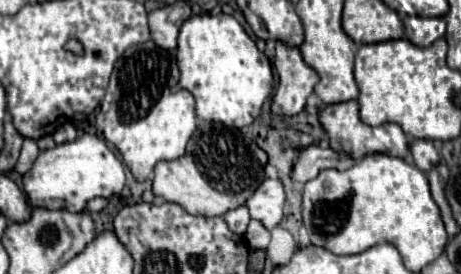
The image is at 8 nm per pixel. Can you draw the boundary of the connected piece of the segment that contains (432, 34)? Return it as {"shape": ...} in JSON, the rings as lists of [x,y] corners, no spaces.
{"shape":[[[409,16],[403,20],[404,37],[419,47],[429,47],[435,39],[445,35],[443,17],[425,18]]]}

